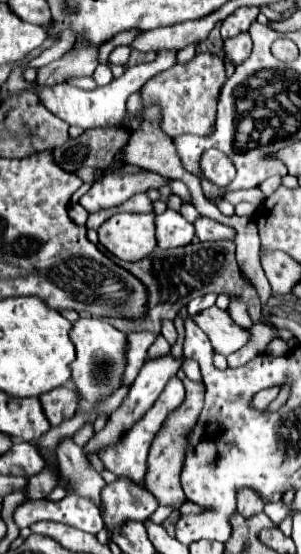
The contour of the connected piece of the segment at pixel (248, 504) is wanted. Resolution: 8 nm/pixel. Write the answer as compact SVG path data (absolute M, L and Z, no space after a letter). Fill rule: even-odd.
M245 489L245 491L239 491L237 493L237 511L243 515L243 517L251 517L251 515L257 515L261 513L265 507L263 499L253 491L253 489Z

